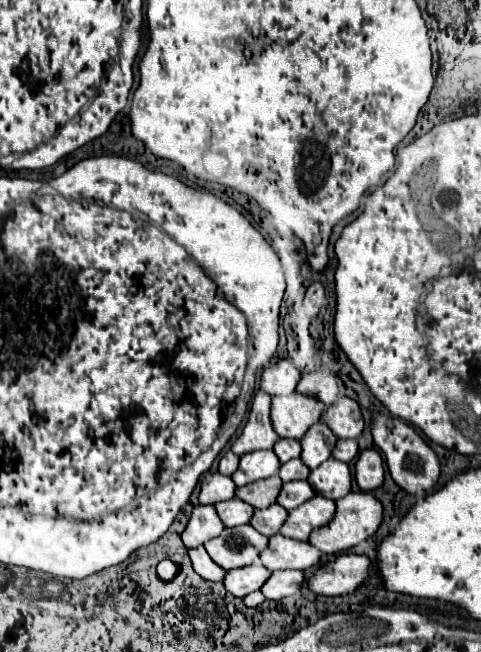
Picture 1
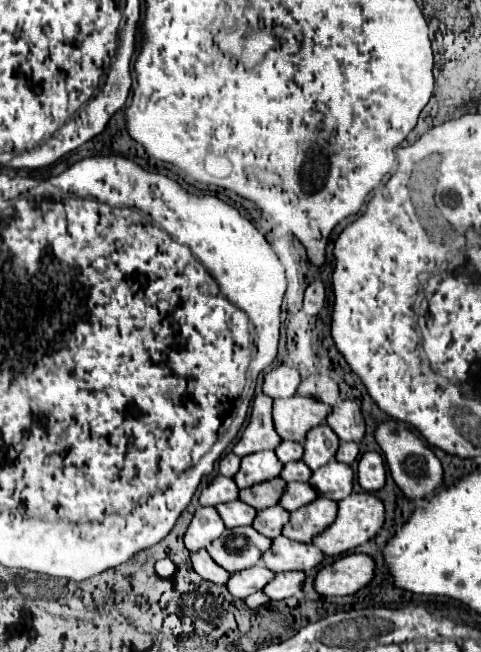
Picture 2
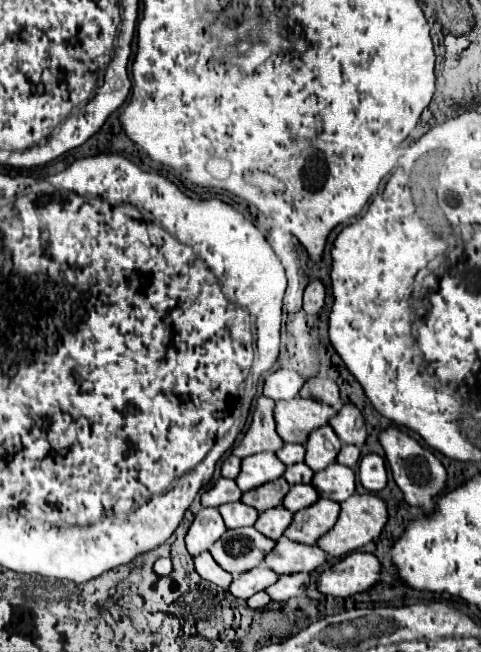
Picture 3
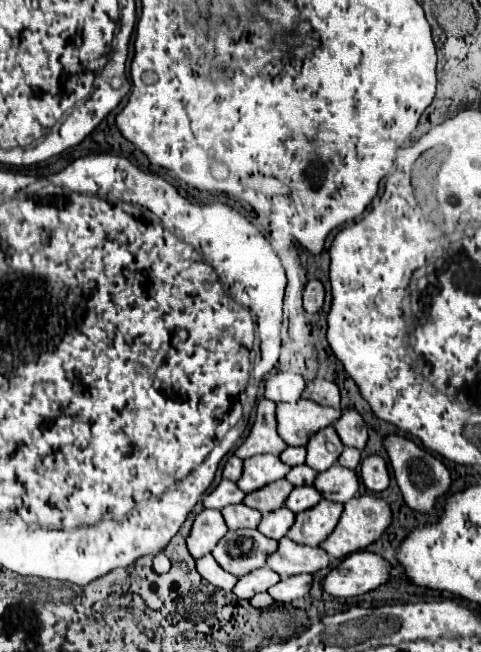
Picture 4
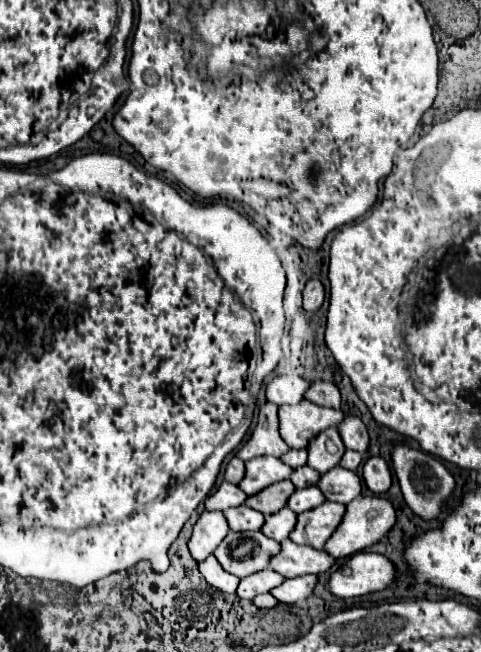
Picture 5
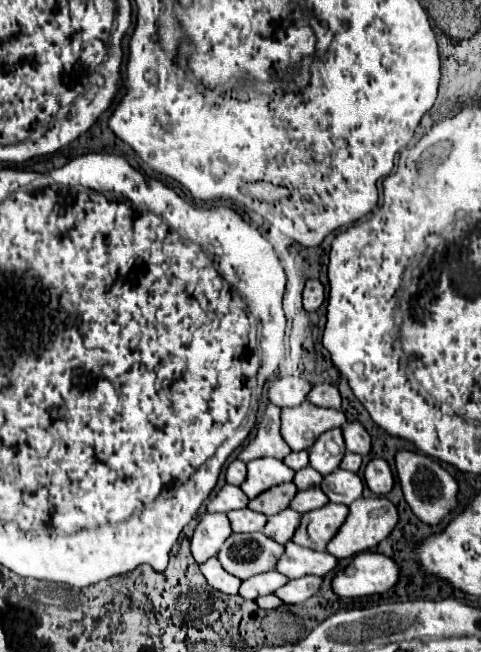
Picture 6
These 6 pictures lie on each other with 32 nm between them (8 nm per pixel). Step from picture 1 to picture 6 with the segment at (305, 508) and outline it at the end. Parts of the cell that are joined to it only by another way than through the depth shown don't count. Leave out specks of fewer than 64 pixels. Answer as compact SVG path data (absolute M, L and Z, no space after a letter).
M328 502L324 508L316 508L312 512L304 512L300 518L300 528L294 532L292 542L312 548L312 550L326 550L328 540L340 530L348 516L348 506Z

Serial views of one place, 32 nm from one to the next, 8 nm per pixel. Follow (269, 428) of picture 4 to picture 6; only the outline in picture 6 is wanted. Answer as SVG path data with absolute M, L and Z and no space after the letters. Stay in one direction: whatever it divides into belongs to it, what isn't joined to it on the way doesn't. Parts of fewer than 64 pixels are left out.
M268 404L258 420L254 438L242 448L238 458L242 462L250 462L260 456L272 456L282 460L288 452L290 448L280 436L280 408L276 408L274 404Z

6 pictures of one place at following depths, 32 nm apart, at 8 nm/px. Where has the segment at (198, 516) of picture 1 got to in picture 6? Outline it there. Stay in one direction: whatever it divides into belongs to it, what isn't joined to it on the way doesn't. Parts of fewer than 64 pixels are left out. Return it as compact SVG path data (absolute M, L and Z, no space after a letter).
M206 512L196 530L194 530L194 536L190 540L190 550L192 550L192 556L198 564L204 564L208 558L216 556L216 552L220 550L220 546L224 544L224 540L232 534L232 528L230 528L230 522L226 518L226 514L210 514Z

